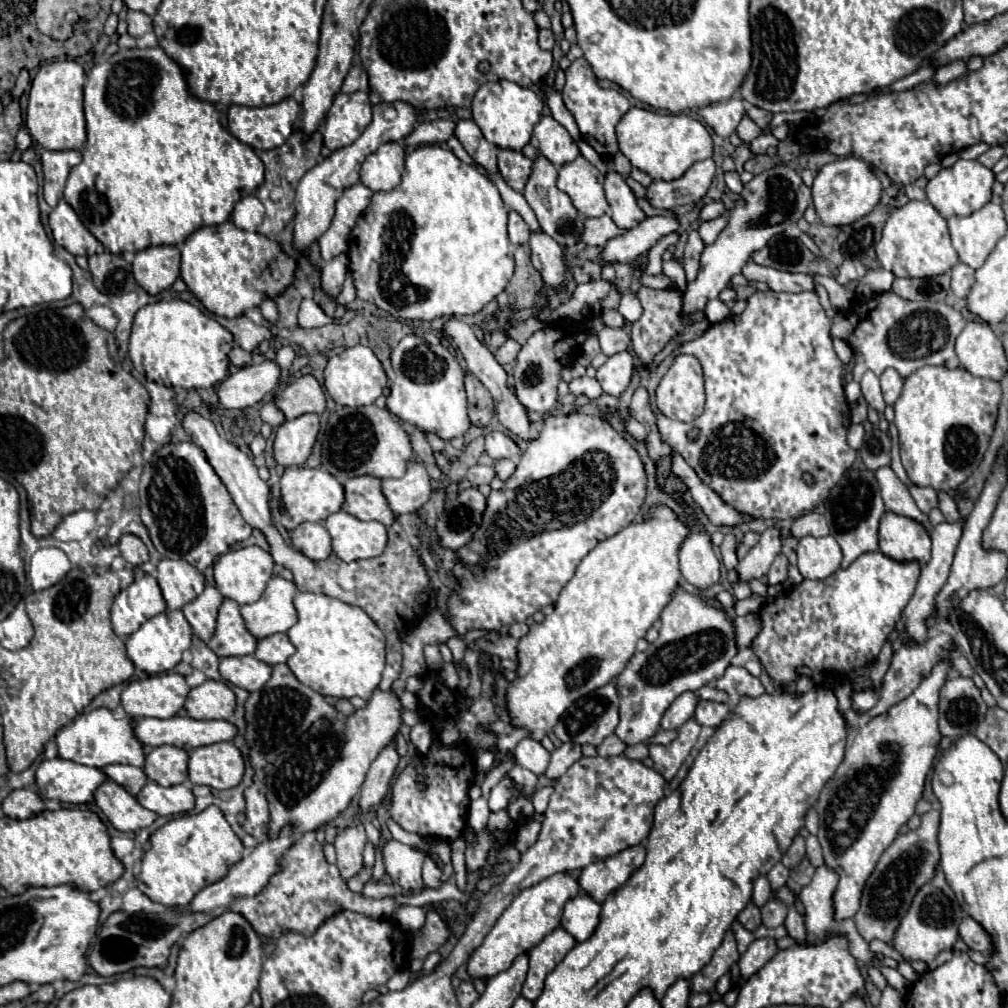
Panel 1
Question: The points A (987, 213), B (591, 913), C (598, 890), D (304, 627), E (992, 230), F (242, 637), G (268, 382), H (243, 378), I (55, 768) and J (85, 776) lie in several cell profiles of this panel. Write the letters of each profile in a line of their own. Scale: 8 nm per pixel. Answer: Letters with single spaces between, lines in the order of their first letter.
A E
B
C
D
F
G H
I J

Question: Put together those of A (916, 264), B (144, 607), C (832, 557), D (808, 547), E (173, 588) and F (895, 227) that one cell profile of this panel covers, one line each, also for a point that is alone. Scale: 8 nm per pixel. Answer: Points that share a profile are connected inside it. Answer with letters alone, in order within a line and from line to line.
A F
B
C D
E

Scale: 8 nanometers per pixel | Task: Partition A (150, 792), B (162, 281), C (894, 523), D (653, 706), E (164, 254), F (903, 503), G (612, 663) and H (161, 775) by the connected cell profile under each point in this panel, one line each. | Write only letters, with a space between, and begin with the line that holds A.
A
B E
C
D
F
G
H

